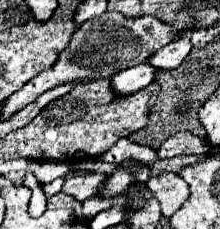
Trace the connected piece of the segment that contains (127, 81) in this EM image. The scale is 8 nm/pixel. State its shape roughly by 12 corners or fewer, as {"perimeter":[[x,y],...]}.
{"perimeter":[[150,62],[114,74],[118,96],[146,88],[156,76]]}

